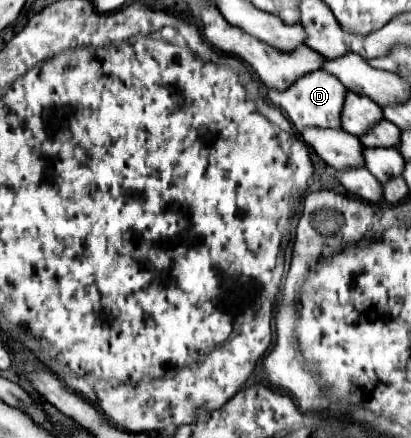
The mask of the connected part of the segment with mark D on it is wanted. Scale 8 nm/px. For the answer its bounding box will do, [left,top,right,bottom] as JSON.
[269,70,349,132]

